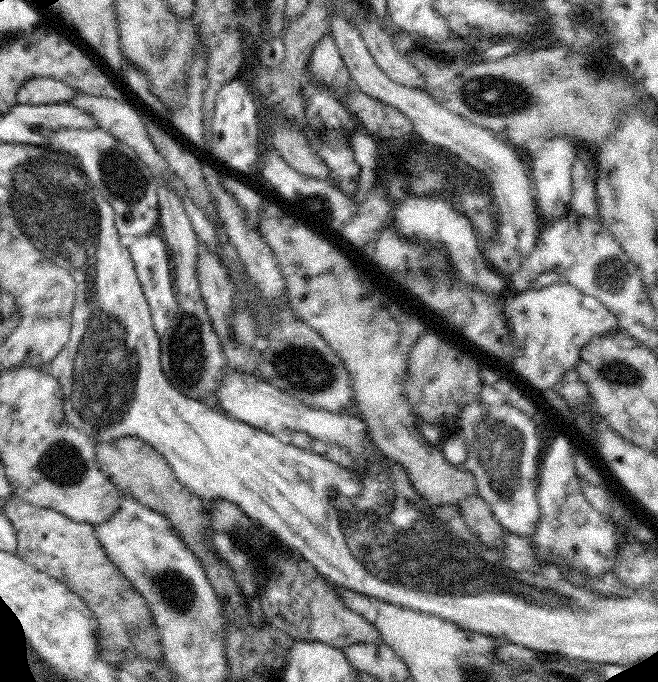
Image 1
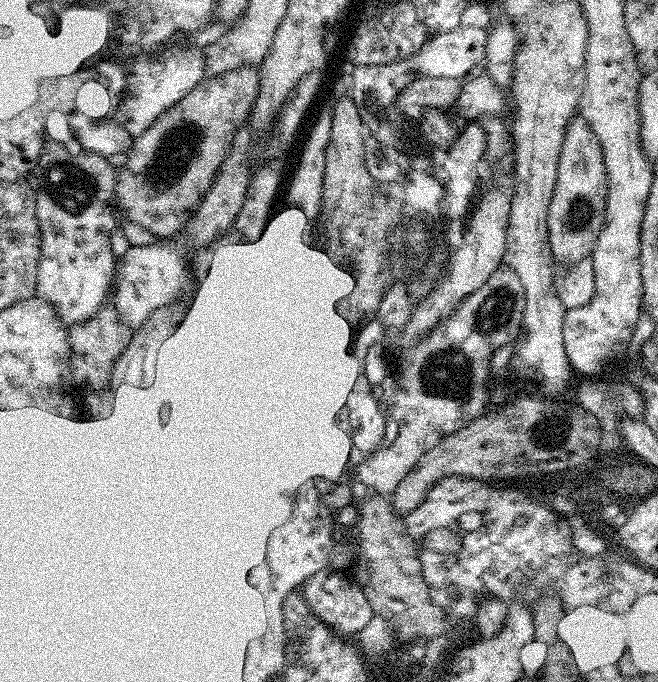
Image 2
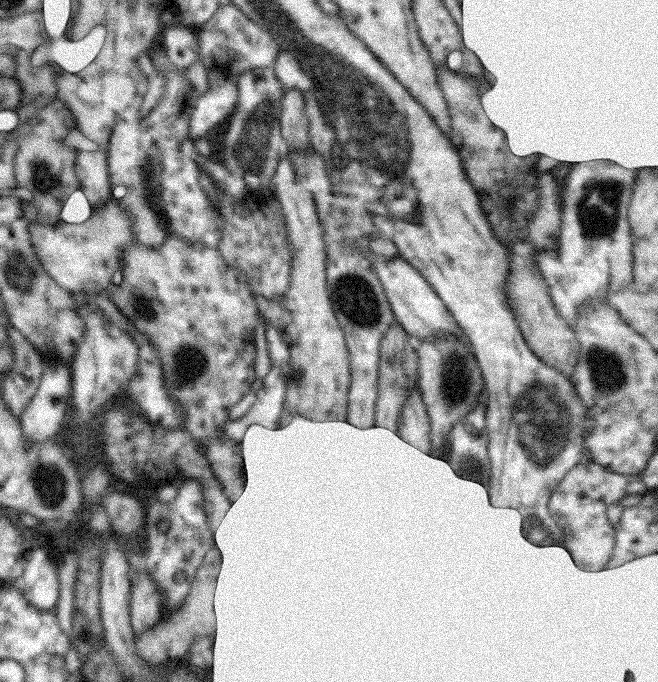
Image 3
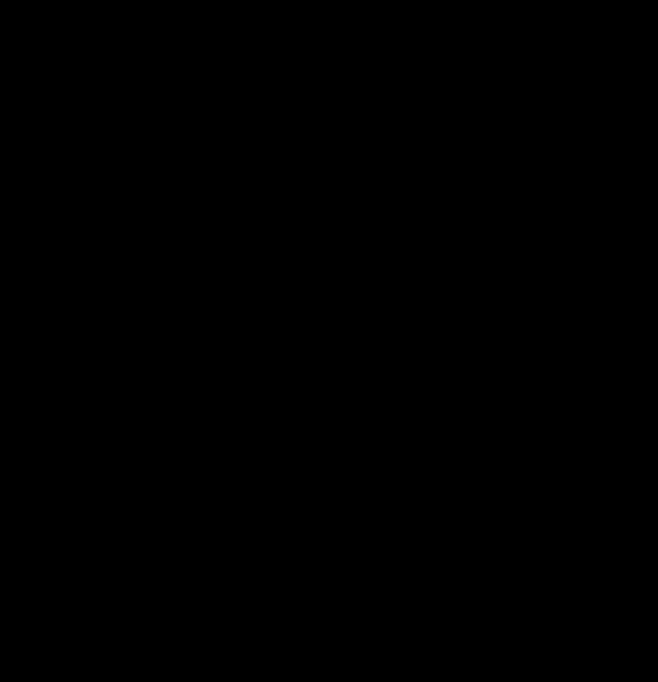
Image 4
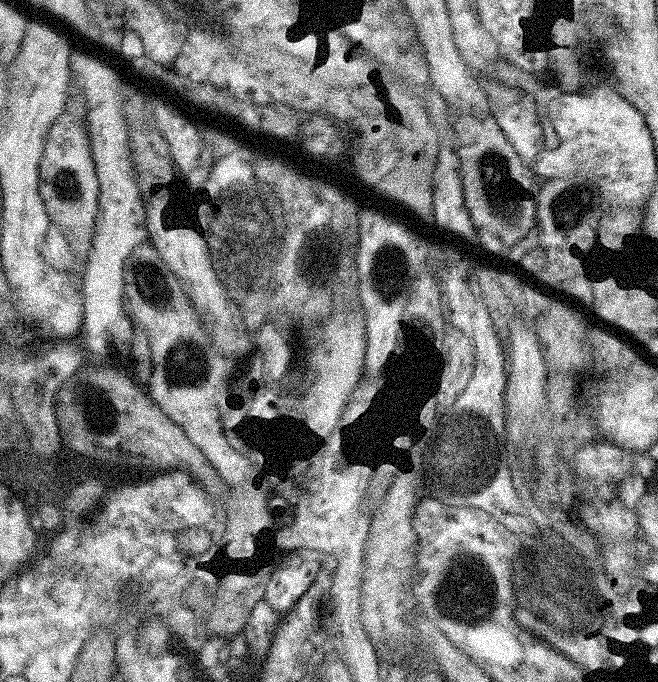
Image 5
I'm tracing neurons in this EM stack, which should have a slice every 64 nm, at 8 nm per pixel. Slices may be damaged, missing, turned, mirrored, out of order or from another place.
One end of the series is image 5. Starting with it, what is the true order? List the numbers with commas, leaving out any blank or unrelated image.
5, 2, 3, 1

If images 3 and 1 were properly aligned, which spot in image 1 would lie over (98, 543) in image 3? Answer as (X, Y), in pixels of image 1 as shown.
(393, 83)

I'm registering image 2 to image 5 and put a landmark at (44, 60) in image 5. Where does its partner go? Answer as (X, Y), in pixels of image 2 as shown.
(612, 71)

